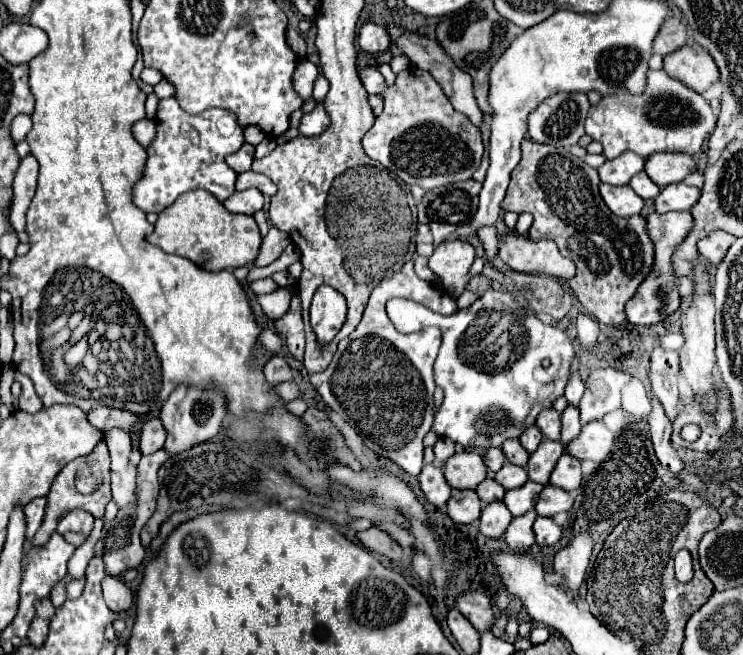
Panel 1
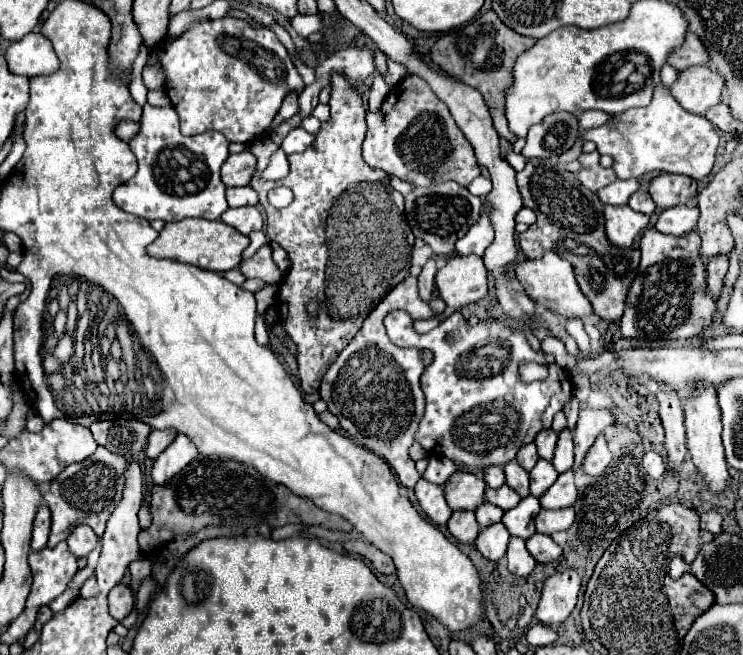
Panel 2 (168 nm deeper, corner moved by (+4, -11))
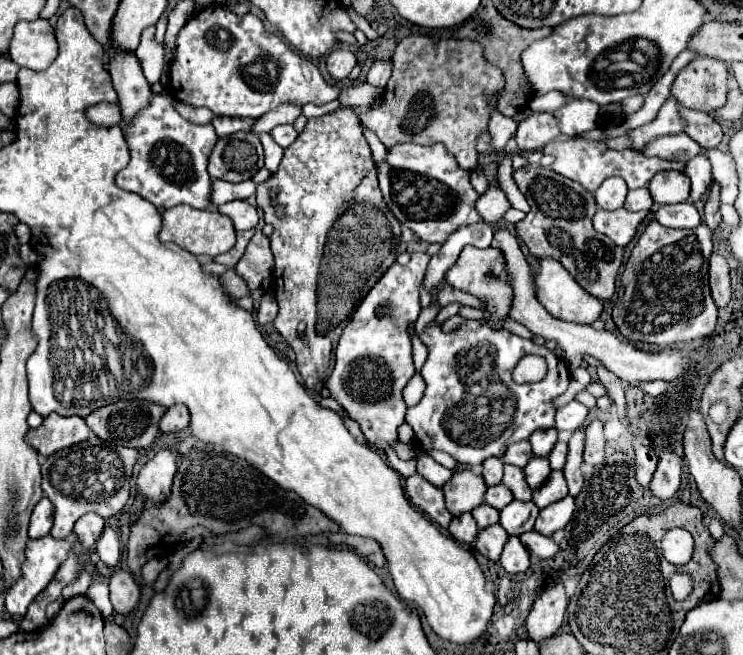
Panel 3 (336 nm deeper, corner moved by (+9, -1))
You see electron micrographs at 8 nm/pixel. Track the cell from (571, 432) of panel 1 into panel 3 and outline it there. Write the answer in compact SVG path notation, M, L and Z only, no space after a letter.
M557 442L555 448L549 454L549 462L553 470L561 470L565 466L565 458L567 458L567 442Z

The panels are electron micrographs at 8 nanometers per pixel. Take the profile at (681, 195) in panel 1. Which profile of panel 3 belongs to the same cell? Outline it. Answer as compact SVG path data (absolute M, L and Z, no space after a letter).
M691 202L667 204L655 212L655 220L667 228L695 228L701 224L701 216Z

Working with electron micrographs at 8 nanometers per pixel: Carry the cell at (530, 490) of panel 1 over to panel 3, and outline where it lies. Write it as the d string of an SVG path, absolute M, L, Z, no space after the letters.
M513 500L501 510L501 526L507 530L509 536L521 536L523 532L533 530L533 522L539 514L539 508L529 500Z

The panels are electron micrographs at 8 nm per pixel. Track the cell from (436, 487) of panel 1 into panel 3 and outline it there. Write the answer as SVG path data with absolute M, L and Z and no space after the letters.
M413 474L405 480L405 490L415 506L419 506L427 516L431 516L433 522L437 522L441 528L447 528L451 522L451 514L445 508L443 502L443 490L433 486L429 480L425 480L421 474Z

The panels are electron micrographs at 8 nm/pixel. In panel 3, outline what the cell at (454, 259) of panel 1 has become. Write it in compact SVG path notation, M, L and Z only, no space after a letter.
M467 246L459 254L457 262L445 274L445 282L447 284L451 284L457 290L469 292L469 294L473 294L477 298L483 298L487 302L487 312L493 314L493 318L489 322L493 328L501 328L499 320L507 316L509 306L511 306L511 288L505 284L505 268L503 266L505 266L503 254L497 248L489 246L485 250L479 250L479 248Z

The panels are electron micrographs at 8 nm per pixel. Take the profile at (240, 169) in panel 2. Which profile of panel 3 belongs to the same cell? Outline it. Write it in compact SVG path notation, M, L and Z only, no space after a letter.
M237 132L229 138L219 138L209 156L211 178L227 182L243 182L263 166L263 148L255 132Z

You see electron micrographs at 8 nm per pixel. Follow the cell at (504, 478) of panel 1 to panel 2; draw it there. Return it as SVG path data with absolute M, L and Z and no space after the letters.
M504 484L504 486L500 486L498 490L486 488L486 500L488 500L490 504L502 508L502 510L510 510L510 508L514 508L514 506L520 502L520 496L518 496L508 484Z

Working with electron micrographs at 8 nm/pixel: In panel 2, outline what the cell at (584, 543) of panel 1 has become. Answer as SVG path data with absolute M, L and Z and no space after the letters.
M562 570L544 582L542 598L536 610L536 618L548 626L560 626L566 622L576 606L582 576L574 570Z

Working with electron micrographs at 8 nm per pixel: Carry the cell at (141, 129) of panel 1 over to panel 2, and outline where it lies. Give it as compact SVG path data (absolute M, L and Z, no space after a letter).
M120 120L118 124L116 124L116 136L118 138L122 138L122 140L130 140L130 138L134 138L138 134L138 124L136 122L132 122L132 120Z

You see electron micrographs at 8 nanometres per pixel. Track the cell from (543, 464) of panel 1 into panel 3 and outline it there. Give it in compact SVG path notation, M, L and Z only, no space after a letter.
M533 456L531 462L523 468L523 472L525 472L527 484L535 490L535 488L539 488L539 486L545 482L545 478L547 478L549 472L551 472L549 460L547 460L547 458L537 458L537 456Z

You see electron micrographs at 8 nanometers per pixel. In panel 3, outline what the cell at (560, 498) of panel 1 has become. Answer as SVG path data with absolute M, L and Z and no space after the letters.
M565 496L563 500L553 502L539 512L539 516L535 520L535 530L545 536L551 536L555 530L565 528L565 524L571 520L573 512L575 512L575 500L573 500L573 496Z

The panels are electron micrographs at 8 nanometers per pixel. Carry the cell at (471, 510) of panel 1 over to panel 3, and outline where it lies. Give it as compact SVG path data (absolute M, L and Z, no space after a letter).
M465 512L461 516L453 516L453 520L449 524L449 532L451 532L451 536L455 540L471 544L475 540L475 536L477 536L477 524L475 524L471 512Z

